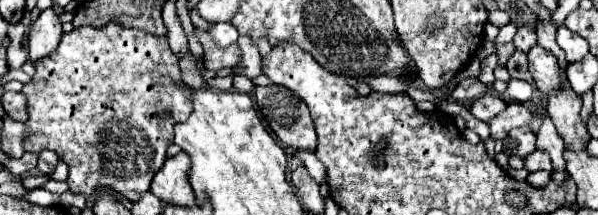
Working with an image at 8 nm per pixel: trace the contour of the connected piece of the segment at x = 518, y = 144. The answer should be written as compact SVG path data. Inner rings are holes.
M519 127L513 129L505 139L503 139L503 151L507 155L517 155L517 157L527 157L535 151L535 131L531 127Z

